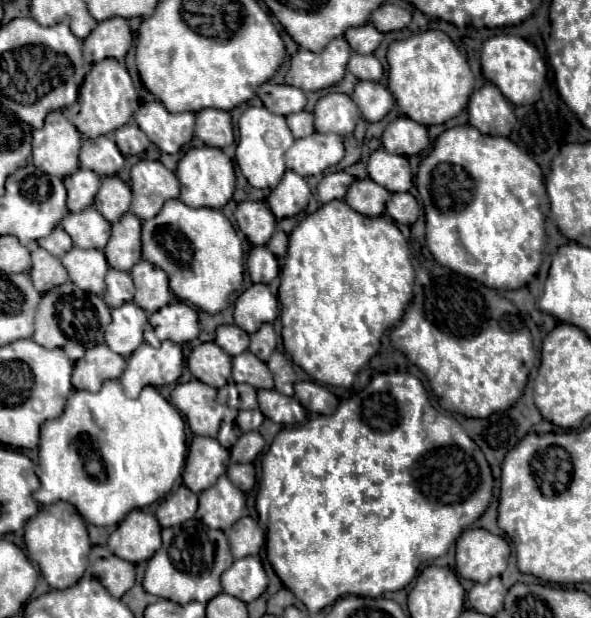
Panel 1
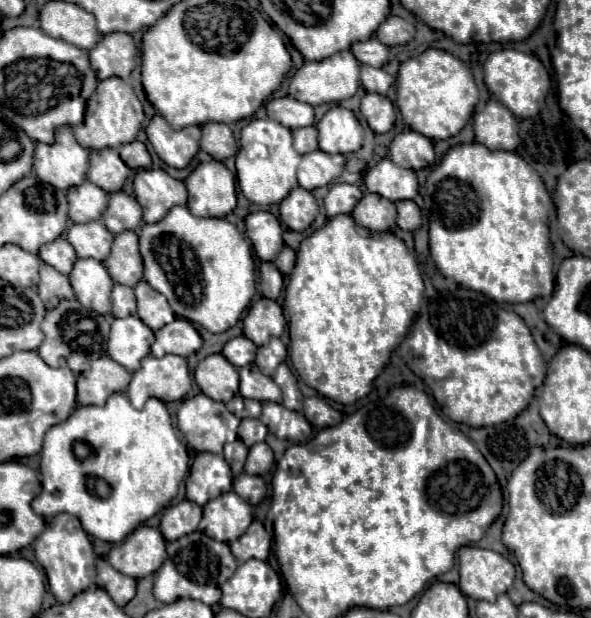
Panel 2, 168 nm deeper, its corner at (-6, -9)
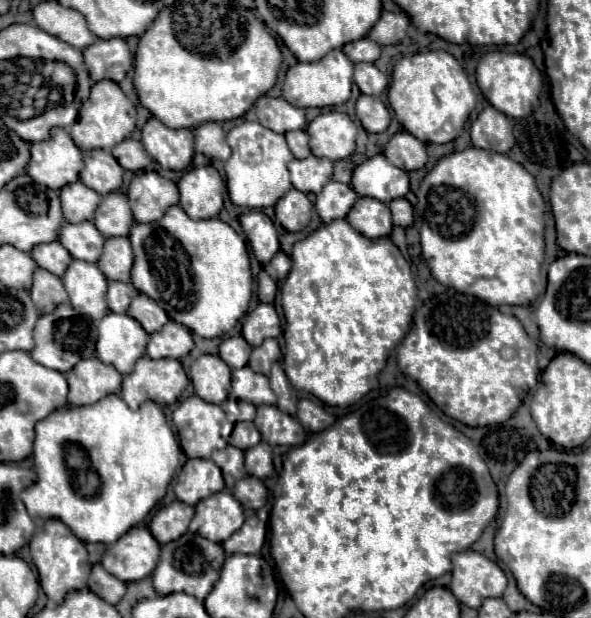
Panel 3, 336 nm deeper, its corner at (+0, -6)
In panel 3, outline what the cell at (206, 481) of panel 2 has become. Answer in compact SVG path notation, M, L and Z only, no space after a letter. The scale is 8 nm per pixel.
M189 459L175 485L175 495L187 505L197 505L197 501L219 493L225 487L221 469L211 459Z

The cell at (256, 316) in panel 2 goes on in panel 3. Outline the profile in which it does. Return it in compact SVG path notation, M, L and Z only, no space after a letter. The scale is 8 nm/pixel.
M259 303L243 323L243 337L249 341L249 345L257 347L263 343L267 337L279 337L281 335L281 321L273 305Z

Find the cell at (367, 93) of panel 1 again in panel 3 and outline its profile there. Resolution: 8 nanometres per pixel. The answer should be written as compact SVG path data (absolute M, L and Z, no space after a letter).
M361 95L357 99L355 115L359 117L367 133L381 133L389 127L389 121L391 121L387 107L377 97L371 97L371 95Z

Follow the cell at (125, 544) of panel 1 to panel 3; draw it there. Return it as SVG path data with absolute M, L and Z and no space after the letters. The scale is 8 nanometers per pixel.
M133 527L125 537L109 545L101 565L121 581L141 581L149 577L157 565L159 541L147 527Z

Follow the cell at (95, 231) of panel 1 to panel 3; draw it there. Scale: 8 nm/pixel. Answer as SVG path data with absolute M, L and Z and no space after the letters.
M81 221L81 223L75 223L75 225L65 223L61 227L59 241L61 241L61 245L65 245L65 249L69 249L69 253L75 259L95 263L101 255L105 237L97 231L93 221Z

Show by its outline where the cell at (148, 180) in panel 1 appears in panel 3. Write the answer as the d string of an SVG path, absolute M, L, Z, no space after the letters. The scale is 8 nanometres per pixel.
M147 171L131 179L127 197L135 221L149 223L163 217L167 207L179 203L179 189L173 181L161 177L159 173Z

